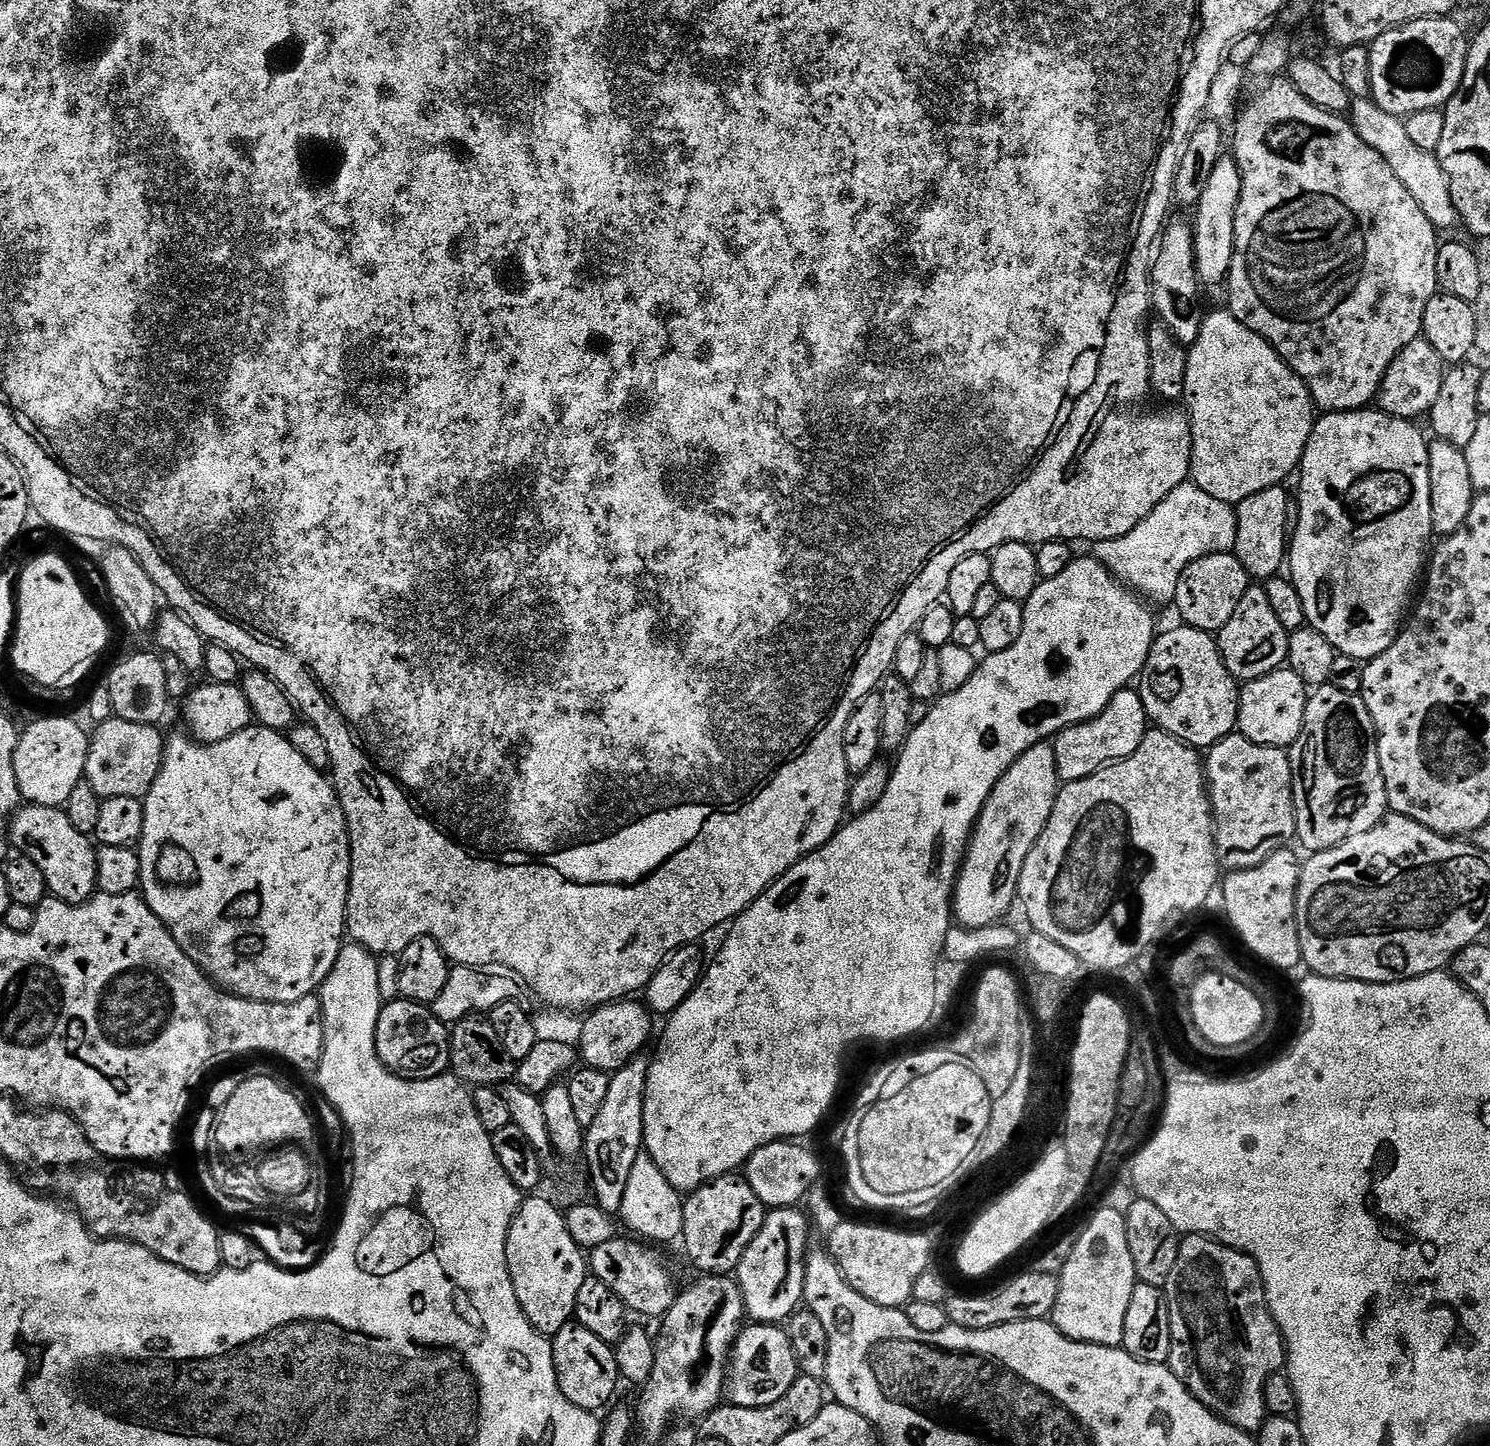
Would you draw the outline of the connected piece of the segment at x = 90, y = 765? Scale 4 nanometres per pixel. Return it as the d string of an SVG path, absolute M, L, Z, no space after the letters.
M115 718L105 724L95 725L88 742L88 757L84 767L86 783L94 794L104 800L110 798L143 798L150 790L154 778L160 773L160 765L164 762L165 737L160 737L159 727L151 724L135 724Z

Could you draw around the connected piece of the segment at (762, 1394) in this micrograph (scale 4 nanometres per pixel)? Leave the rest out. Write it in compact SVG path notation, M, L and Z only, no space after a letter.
M752 1322L741 1331L732 1346L730 1367L726 1372L726 1396L737 1408L770 1406L794 1386L797 1375L795 1354L785 1329L774 1324Z

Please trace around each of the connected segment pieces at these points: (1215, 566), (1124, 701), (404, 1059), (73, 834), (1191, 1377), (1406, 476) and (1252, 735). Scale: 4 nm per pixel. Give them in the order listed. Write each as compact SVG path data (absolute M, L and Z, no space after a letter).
M1210 554L1206 558L1198 558L1198 562L1190 562L1190 566L1182 570L1182 578L1178 578L1174 608L1180 611L1184 619L1181 621L1187 627L1216 634L1226 626L1226 622L1230 622L1234 610L1238 610L1238 602L1242 602L1242 594L1246 594L1249 586L1249 574L1235 554Z
M1132 686L1123 688L1114 694L1110 706L1106 706L1102 714L1078 726L1069 726L1051 741L1058 778L1064 784L1069 784L1094 774L1099 768L1130 758L1130 754L1142 746L1142 738L1149 730L1150 721L1139 691Z
M395 998L383 1005L378 1018L374 1051L375 1059L385 1064L396 1076L407 1080L425 1080L443 1076L449 1071L448 1042L450 1032L446 1025L432 1015L423 1004Z
M30 803L17 807L9 819L6 836L12 839L19 855L30 858L30 862L42 870L48 892L55 899L67 904L85 904L92 899L97 891L96 848L93 841L70 822L63 807L51 808Z
M1185 1235L1180 1241L1180 1249L1178 1250L1178 1258L1174 1262L1174 1270L1170 1270L1170 1278L1164 1284L1163 1290L1165 1296L1168 1298L1170 1334L1172 1335L1172 1349L1168 1355L1167 1367L1171 1368L1175 1376L1187 1386L1195 1400L1205 1404L1205 1406L1208 1407L1210 1411L1216 1413L1221 1420L1237 1426L1249 1426L1248 1424L1259 1426L1263 1424L1266 1419L1264 1384L1275 1372L1281 1371L1281 1369L1285 1367L1286 1345L1284 1336L1280 1333L1280 1328L1274 1322L1274 1318L1268 1309L1262 1274L1254 1262L1254 1258L1250 1258L1245 1252L1238 1251L1237 1248L1227 1248L1225 1244L1219 1244L1218 1241L1213 1240L1211 1236Z
M1361 410L1358 412L1330 412L1321 415L1313 423L1312 433L1306 442L1306 450L1300 459L1298 477L1300 476L1300 501L1294 504L1294 527L1290 532L1290 543L1286 548L1286 572L1292 575L1292 584L1296 587L1296 596L1300 599L1300 608L1304 611L1307 627L1312 628L1330 646L1336 648L1341 657L1349 656L1352 660L1367 662L1382 654L1402 631L1414 589L1426 568L1426 557L1430 552L1428 539L1433 539L1432 507L1430 506L1430 458L1429 441L1424 440L1417 425L1400 416L1389 416L1379 410Z
M1281 666L1275 672L1257 680L1247 681L1240 688L1240 705L1236 719L1239 735L1250 738L1250 742L1258 746L1291 749L1302 734L1309 695L1309 685L1305 684L1294 669L1287 666Z

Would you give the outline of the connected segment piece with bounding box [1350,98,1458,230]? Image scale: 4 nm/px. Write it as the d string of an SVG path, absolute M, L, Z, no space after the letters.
M1356 98L1351 101L1350 123L1358 138L1362 138L1362 142L1366 142L1370 150L1378 150L1378 154L1382 154L1390 170L1394 170L1398 182L1402 182L1402 186L1406 186L1408 196L1414 198L1418 206L1422 206L1422 214L1430 218L1434 227L1444 230L1458 224L1456 207L1449 192L1448 176L1442 170L1439 158L1435 152L1427 152L1414 146L1406 134L1401 117L1386 114L1386 110L1379 108L1370 98Z

